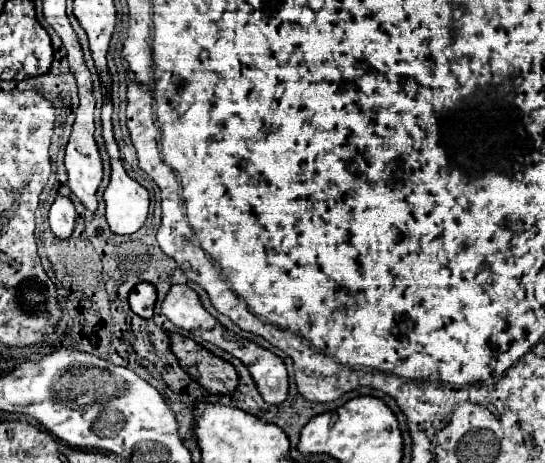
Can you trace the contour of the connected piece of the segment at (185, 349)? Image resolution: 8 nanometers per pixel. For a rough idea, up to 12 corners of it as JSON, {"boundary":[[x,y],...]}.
{"boundary":[[171,334],[181,368],[211,394],[233,394],[231,364]]}

